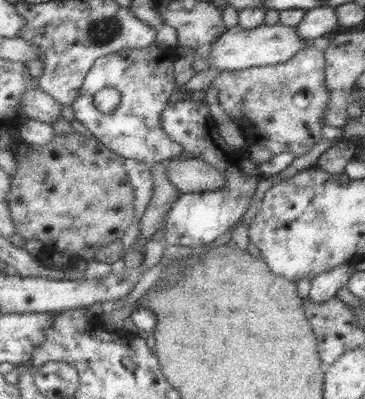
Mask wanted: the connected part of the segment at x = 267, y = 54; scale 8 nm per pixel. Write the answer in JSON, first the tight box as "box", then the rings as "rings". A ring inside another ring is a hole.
{"box":[208,22,310,71],"rings":[[[277,22],[275,25],[260,25],[254,29],[243,29],[239,26],[228,27],[212,43],[212,49],[208,53],[208,68],[224,71],[242,70],[250,67],[275,65],[292,59],[302,47],[310,44],[297,36],[295,27],[286,27]]]}

